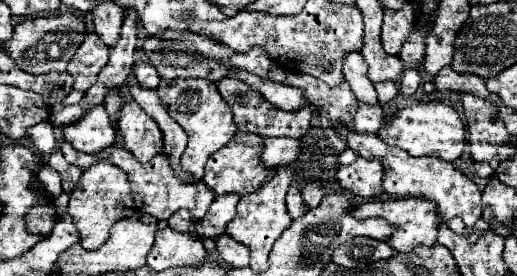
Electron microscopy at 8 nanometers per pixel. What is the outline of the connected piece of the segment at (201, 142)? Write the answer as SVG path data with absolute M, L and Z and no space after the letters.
M173 79L169 83L161 81L157 91L159 97L163 99L163 105L169 109L169 115L185 129L189 137L187 149L181 155L181 169L191 173L193 179L201 181L205 161L223 145L227 145L227 141L237 133L237 125L233 123L233 113L219 95L217 83L209 79Z

